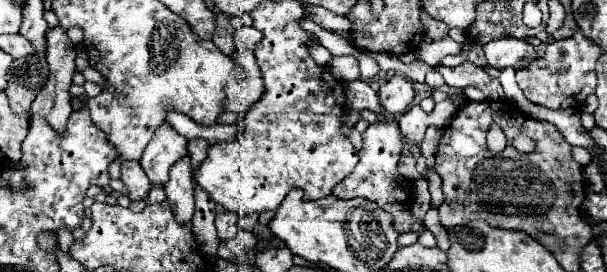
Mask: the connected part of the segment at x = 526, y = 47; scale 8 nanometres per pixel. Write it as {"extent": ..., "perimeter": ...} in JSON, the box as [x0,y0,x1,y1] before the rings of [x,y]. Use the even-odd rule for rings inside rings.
{"extent":[483,39,539,71],"perimeter":[[[499,39],[483,45],[485,59],[491,67],[503,71],[507,67],[521,69],[529,67],[529,63],[535,63],[539,59],[537,49],[527,43],[525,39]]]}

